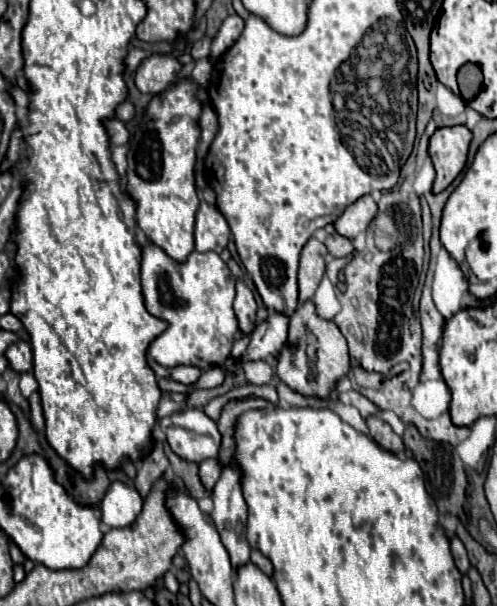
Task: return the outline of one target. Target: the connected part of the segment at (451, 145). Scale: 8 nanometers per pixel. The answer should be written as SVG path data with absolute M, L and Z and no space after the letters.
M451 126L451 128L435 130L429 142L429 156L437 172L433 194L443 192L465 168L469 142L471 142L471 132L465 126Z

